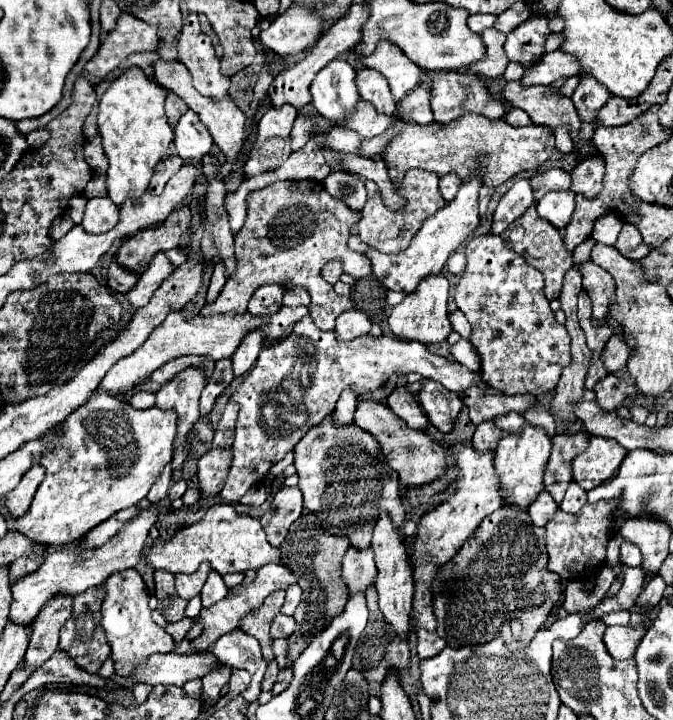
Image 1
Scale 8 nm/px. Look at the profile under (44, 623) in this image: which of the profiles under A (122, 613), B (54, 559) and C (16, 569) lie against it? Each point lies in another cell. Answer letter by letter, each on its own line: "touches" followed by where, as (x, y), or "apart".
A: apart
B: touches (50, 599)
C: apart

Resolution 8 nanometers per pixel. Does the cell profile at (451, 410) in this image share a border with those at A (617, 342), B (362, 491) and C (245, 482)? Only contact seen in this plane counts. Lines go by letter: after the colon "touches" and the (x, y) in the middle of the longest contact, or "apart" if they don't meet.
A: apart
B: apart
C: touches (442, 384)

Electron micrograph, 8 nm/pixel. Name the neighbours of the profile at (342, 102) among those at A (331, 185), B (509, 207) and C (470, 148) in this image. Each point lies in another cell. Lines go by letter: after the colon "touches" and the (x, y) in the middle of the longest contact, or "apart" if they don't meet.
A: apart
B: apart
C: touches (352, 113)

